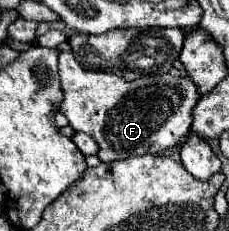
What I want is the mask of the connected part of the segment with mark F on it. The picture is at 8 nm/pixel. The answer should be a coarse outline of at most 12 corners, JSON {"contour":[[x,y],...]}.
{"contour":[[59,53],[59,111],[105,163],[189,135],[187,77],[125,81]]}

